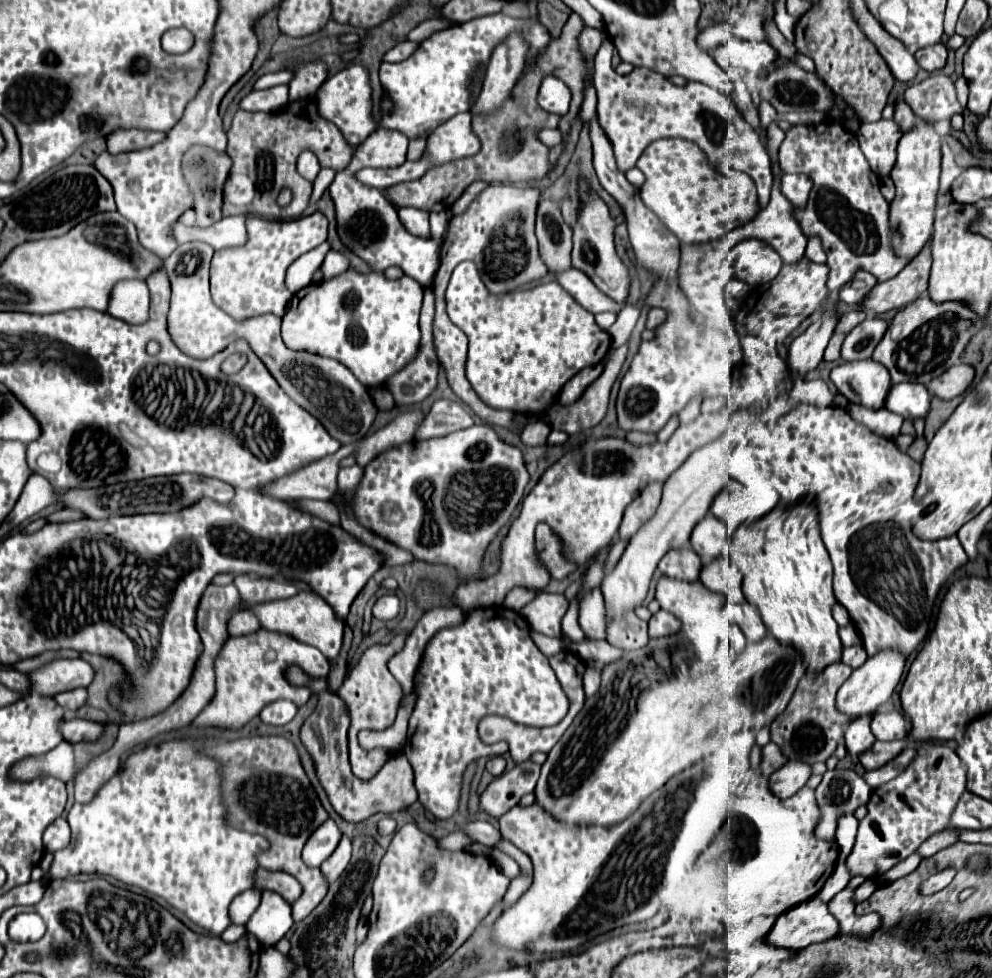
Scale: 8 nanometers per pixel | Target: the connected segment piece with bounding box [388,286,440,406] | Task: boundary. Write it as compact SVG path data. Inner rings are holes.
M424 288L424 306L420 314L420 330L422 330L422 350L398 378L390 378L388 390L392 392L398 406L410 406L426 400L438 386L438 370L440 362L434 348L434 294L432 288Z

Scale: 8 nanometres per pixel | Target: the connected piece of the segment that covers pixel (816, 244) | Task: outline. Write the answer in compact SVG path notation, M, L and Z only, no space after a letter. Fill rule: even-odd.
M808 236L808 246L806 246L806 258L812 262L826 262L826 254L822 250L822 242L818 236Z

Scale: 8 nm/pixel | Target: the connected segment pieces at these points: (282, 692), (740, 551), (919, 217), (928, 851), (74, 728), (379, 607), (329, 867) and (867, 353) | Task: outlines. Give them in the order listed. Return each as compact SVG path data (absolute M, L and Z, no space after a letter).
M258 630L258 632L252 632L252 634L246 634L246 636L230 636L214 666L216 666L216 694L210 702L210 706L206 706L206 710L202 710L198 714L198 718L194 720L196 726L224 726L224 728L242 728L246 722L250 722L266 704L274 702L274 700L280 700L280 698L290 698L294 700L298 706L302 706L308 698L310 698L310 690L308 688L298 688L298 686L292 686L286 682L284 678L284 668L290 666L290 664L300 664L306 672L310 674L316 674L316 676L326 676L328 674L328 658L316 650L314 646L308 646L308 644L302 644L298 640L292 640L290 636L286 634L274 634L274 632L268 632L268 630Z
M802 504L790 510L774 508L764 518L752 524L742 524L732 538L730 558L734 558L740 572L744 574L744 598L758 610L766 626L766 634L778 640L782 646L792 646L802 656L806 674L820 674L824 668L840 660L842 642L838 638L838 624L832 618L832 606L836 604L836 598L832 594L832 566L830 556L822 546L818 534L818 520L812 506Z
M918 120L914 130L906 132L898 142L898 158L890 172L896 186L896 196L890 202L890 248L896 256L912 260L932 238L934 206L940 178L940 136L932 124Z
M950 830L950 832L938 832L938 834L932 834L918 850L916 850L916 854L920 854L922 858L930 858L932 854L936 854L938 850L942 850L942 848L946 848L946 846L950 846L950 844L954 844L956 842L956 834Z
M60 720L58 724L60 734L66 742L80 742L80 740L96 740L102 732L102 726L96 722L88 722L88 720Z
M394 594L382 596L380 602L376 600L374 604L374 618L378 620L392 620L398 616L398 612L400 612L400 600Z
M342 836L334 854L320 866L320 870L326 874L328 882L334 882L334 878L338 878L338 874L342 874L342 870L350 862L350 856L352 856L352 840L348 836Z
M868 316L862 324L858 324L844 340L840 356L846 362L854 362L854 360L866 360L872 356L874 346L880 342L882 334L886 332L886 322L876 318L876 316Z

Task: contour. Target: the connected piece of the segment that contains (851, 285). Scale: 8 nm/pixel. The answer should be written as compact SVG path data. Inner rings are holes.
M856 274L854 280L850 280L846 286L842 286L840 290L840 300L848 306L856 306L862 304L864 298L868 296L868 292L878 284L878 280L872 274Z

